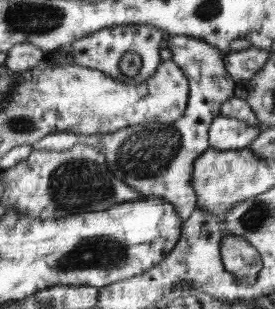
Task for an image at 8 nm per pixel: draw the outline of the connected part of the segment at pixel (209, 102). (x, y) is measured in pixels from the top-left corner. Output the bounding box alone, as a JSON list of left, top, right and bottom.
[32,33,237,220]

